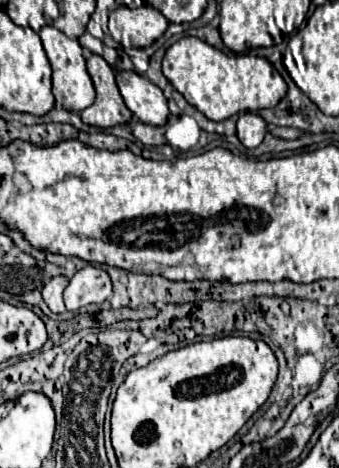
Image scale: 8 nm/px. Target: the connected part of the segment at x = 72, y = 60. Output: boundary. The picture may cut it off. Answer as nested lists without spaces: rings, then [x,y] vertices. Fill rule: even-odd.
[[[43,27],[39,31],[39,37],[43,41],[45,53],[49,57],[51,69],[53,69],[53,95],[57,103],[61,103],[65,109],[77,109],[83,111],[95,101],[95,89],[93,81],[85,69],[85,59],[83,59],[83,49],[75,39],[69,39],[65,33],[61,33],[55,27]]]

